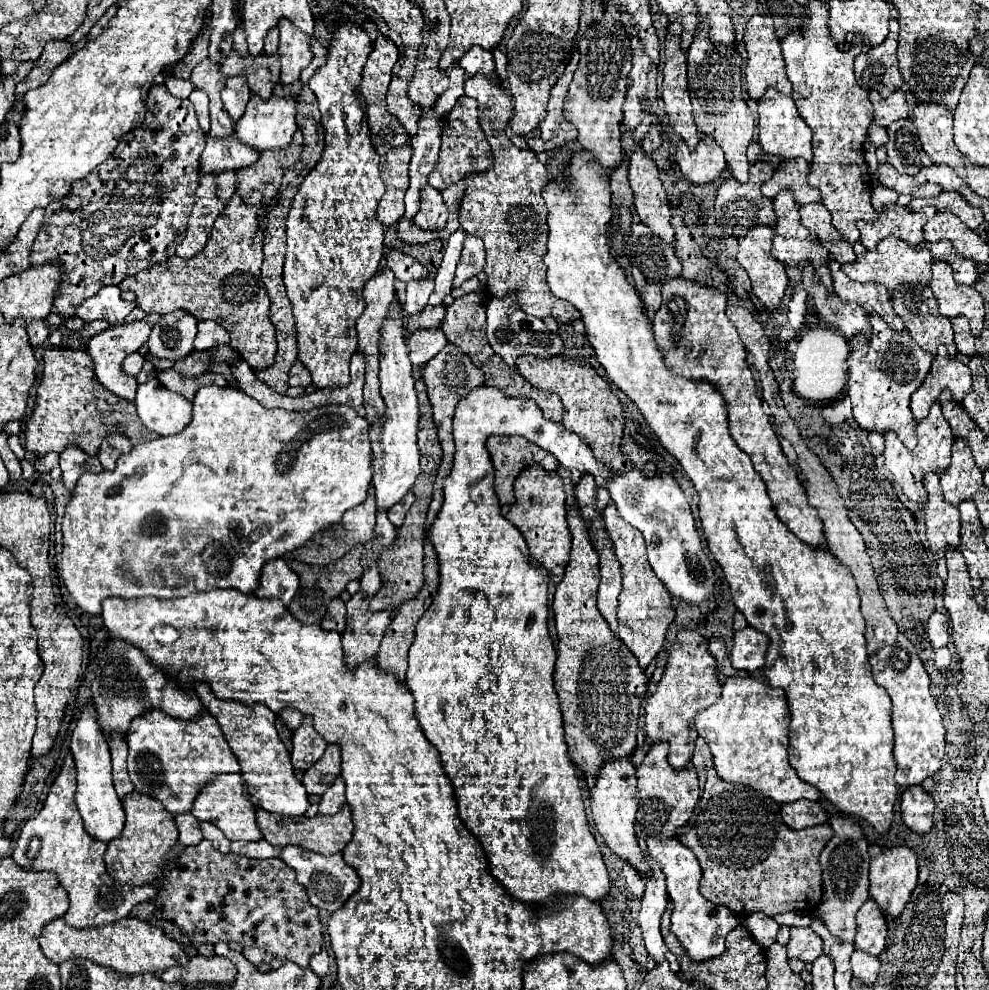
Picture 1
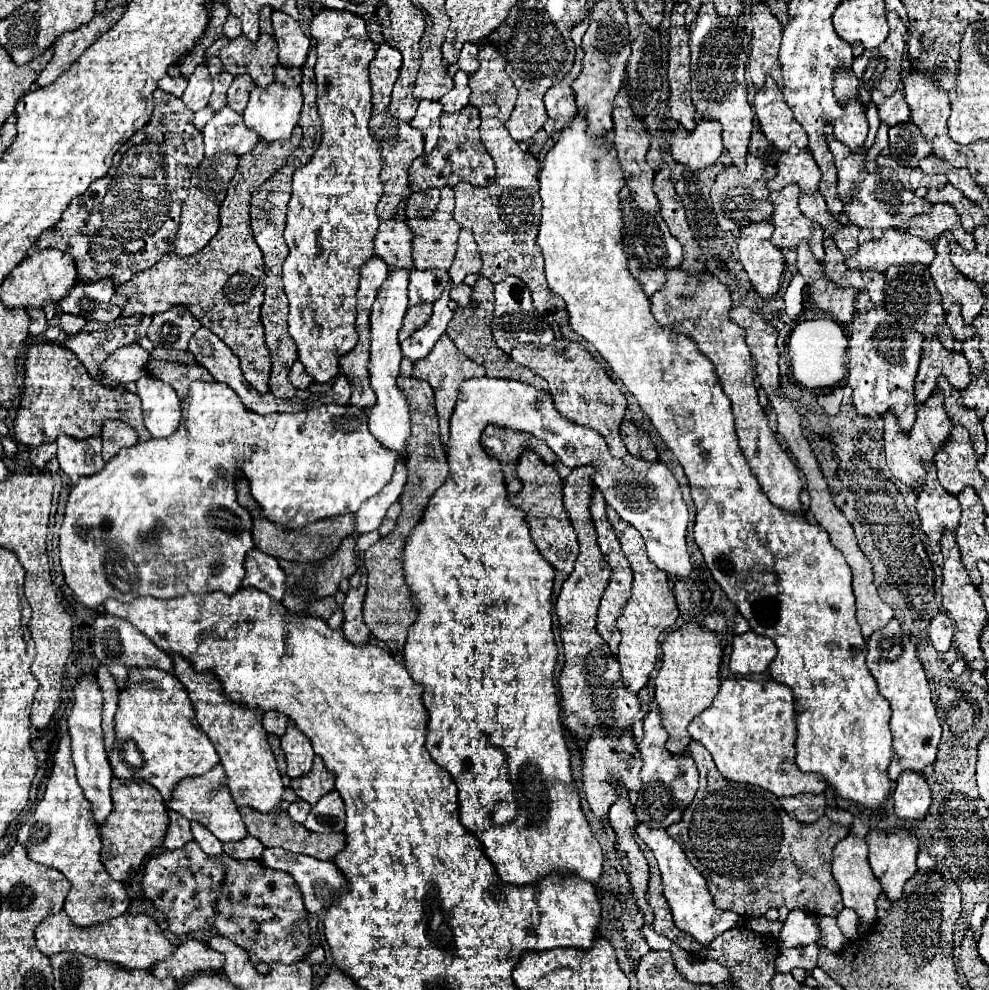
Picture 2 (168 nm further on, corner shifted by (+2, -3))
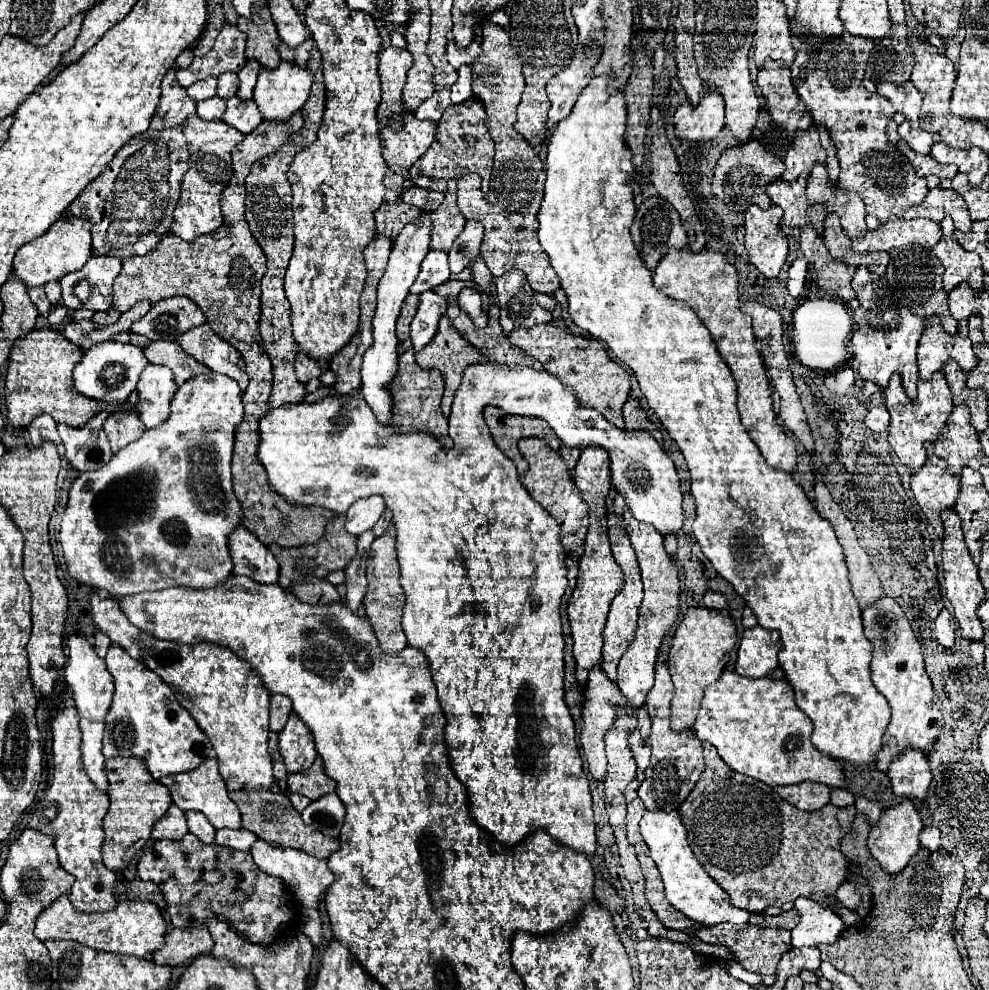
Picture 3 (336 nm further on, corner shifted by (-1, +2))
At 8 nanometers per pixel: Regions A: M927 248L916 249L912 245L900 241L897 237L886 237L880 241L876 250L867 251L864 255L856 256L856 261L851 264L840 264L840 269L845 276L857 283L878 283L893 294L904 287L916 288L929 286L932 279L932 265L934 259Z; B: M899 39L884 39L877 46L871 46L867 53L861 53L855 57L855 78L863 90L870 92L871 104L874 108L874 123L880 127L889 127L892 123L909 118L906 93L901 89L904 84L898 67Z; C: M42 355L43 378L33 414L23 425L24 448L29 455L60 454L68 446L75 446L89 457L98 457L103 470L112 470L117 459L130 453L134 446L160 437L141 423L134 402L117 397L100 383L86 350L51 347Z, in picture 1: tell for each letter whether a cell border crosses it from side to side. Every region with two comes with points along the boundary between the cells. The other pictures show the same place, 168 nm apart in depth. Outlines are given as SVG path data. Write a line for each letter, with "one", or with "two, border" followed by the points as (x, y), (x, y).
A: one
B: two, border (900, 88), (886, 97), (876, 90), (869, 91)
C: two, border (133, 446), (124, 434), (113, 432), (102, 441), (96, 455)

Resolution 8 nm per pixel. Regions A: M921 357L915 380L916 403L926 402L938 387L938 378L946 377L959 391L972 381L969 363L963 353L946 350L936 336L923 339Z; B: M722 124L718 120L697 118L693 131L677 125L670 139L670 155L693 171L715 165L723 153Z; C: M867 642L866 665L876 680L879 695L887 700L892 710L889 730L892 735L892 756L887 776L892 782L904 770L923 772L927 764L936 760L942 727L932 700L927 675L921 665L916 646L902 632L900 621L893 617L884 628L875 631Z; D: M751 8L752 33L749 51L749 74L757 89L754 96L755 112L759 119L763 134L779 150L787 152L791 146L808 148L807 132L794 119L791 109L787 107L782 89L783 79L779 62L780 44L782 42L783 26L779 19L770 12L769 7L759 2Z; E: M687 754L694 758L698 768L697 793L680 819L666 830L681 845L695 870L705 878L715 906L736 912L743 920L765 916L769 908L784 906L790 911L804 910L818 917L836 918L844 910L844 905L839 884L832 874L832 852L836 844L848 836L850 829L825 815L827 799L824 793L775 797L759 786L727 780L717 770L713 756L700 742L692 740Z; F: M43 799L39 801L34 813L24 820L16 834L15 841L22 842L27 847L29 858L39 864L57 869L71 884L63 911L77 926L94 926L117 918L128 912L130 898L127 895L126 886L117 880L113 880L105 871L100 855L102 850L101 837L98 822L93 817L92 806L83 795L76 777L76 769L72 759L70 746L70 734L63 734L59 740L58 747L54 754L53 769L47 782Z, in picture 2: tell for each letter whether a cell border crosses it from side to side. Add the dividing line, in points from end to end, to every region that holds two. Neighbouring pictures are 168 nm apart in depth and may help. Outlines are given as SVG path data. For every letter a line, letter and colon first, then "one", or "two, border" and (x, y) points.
A: one
B: one
C: one
D: two, border (757, 89), (768, 76), (781, 89)
E: two, border (781, 798), (779, 800), (781, 806), (800, 821), (812, 822), (824, 815)
F: one

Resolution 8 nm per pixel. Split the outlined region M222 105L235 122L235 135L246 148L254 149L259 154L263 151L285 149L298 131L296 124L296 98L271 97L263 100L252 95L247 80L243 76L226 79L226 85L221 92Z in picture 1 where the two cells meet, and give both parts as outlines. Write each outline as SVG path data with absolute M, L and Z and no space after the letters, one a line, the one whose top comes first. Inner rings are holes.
M243 76L226 79L226 85L221 92L222 105L229 113L233 122L239 121L245 114L245 108L252 94L247 80Z
M252 95L245 108L245 114L235 122L235 135L246 148L254 149L259 154L263 151L285 149L293 140L294 133L298 131L296 124L296 98L271 97L263 100Z

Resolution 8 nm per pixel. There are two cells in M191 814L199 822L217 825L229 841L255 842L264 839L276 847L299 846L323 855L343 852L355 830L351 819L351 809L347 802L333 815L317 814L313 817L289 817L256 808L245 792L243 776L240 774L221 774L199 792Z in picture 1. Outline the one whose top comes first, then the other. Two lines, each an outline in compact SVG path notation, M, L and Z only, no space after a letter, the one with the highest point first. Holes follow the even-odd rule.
M221 774L211 780L197 795L190 812L199 822L217 825L231 842L238 840L255 842L263 839L263 833L257 826L256 807L249 801L243 776L240 774Z
M347 802L333 815L317 814L313 817L289 817L256 808L257 826L263 833L264 841L276 847L299 846L323 855L343 852L355 830L351 809Z

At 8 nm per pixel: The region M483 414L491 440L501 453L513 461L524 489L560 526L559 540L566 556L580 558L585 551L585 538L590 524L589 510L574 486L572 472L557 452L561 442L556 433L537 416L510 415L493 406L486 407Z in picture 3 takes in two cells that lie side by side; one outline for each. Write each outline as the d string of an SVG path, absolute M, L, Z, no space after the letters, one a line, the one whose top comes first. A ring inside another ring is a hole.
M489 406L483 411L491 440L501 453L508 456L515 464L518 475L526 473L526 462L518 448L518 441L523 438L537 437L544 439L553 451L560 450L561 442L556 433L537 416L519 416L505 413L499 407Z
M537 437L523 438L518 448L526 462L527 471L519 479L528 494L556 520L560 526L559 540L566 556L580 558L585 551L585 538L590 524L588 506L574 486L572 472L568 470L562 456L550 449L546 441Z

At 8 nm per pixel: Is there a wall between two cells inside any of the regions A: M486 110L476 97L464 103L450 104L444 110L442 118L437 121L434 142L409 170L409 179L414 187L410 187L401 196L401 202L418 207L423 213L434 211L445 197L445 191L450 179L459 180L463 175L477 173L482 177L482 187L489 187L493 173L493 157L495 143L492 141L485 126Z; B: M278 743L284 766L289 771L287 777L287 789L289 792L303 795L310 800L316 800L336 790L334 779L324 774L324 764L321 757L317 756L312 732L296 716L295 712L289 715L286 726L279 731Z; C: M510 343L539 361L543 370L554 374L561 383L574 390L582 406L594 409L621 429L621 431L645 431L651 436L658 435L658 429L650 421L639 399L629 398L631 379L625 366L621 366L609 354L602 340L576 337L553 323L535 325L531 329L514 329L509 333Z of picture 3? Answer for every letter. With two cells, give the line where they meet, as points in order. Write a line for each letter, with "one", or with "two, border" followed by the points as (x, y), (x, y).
A: two, border (414, 186), (422, 186), (429, 190), (444, 192)
B: two, border (317, 756), (308, 768), (289, 773)
C: two, border (628, 397), (622, 405), (621, 412), (626, 430)

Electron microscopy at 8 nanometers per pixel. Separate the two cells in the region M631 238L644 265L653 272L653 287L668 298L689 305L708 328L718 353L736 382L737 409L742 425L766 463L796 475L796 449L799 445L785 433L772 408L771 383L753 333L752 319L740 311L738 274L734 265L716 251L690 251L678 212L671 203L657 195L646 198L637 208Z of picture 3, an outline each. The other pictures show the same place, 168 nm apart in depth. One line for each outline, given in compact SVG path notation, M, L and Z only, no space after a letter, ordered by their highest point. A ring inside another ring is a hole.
M653 196L646 198L637 208L635 219L631 226L631 238L636 250L641 254L642 261L650 272L654 272L658 263L670 250L687 248L687 234L682 227L680 216L671 203L664 198Z
M689 248L670 250L654 269L653 283L653 287L668 298L689 305L706 325L736 382L737 409L750 439L760 449L768 465L796 475L796 449L799 445L785 433L772 408L771 383L753 333L752 319L740 311L738 274L734 265L721 253L712 250L698 253Z

